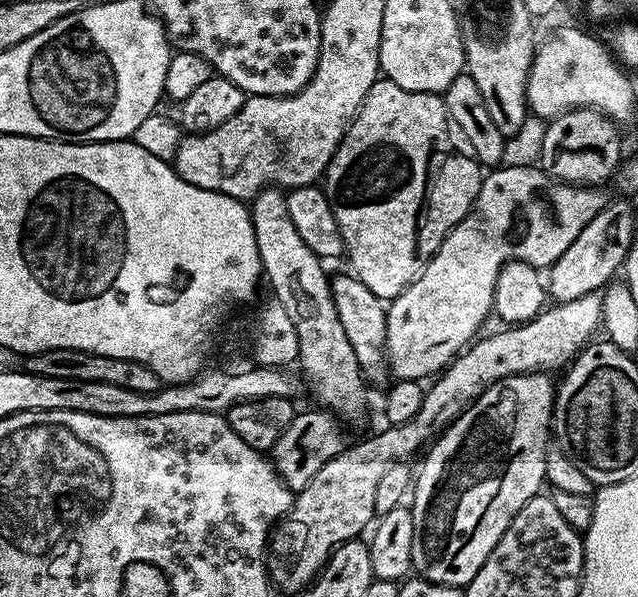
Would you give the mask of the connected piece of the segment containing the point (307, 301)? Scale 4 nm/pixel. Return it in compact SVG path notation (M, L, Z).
M267 187L252 199L249 207L255 245L259 245L261 270L267 283L269 279L272 298L287 309L287 317L291 317L291 325L295 325L295 333L299 333L297 363L314 397L321 402L318 404L342 420L353 419L365 411L367 383L356 360L355 349L351 349L351 341L347 341L347 329L343 329L335 309L330 272L325 272L326 264L307 249L303 237L299 237L285 197L284 190Z

